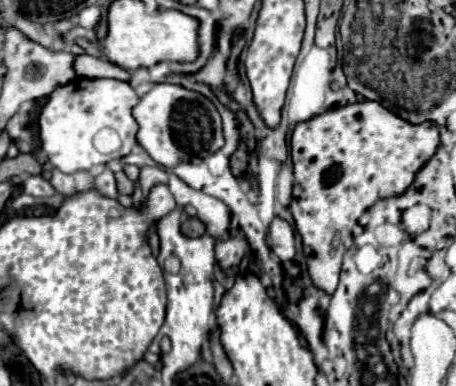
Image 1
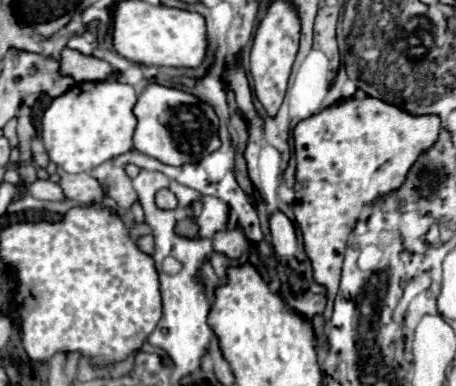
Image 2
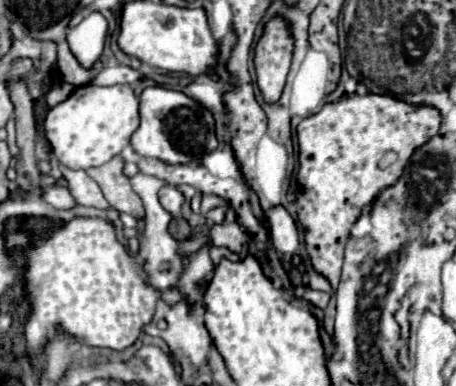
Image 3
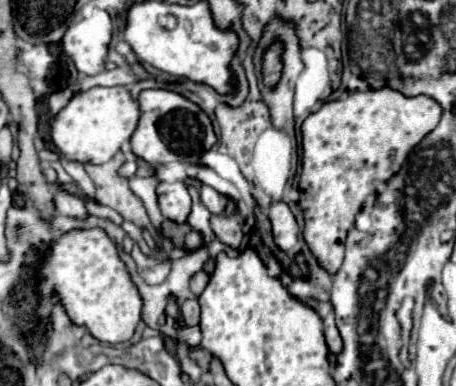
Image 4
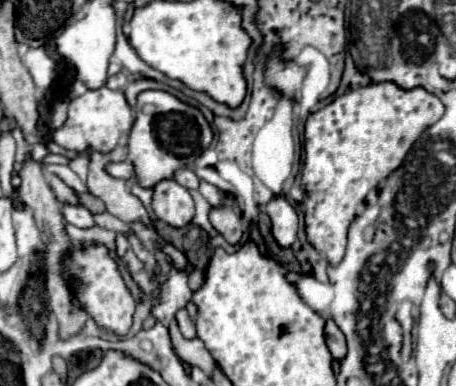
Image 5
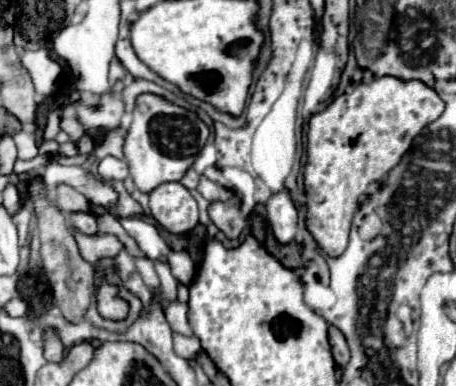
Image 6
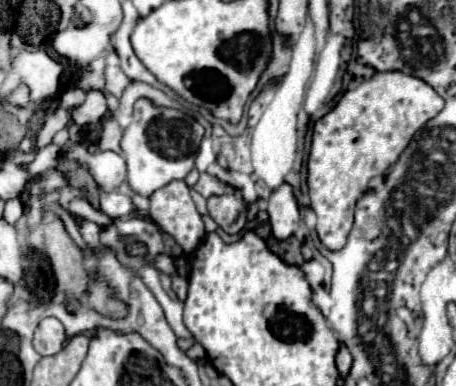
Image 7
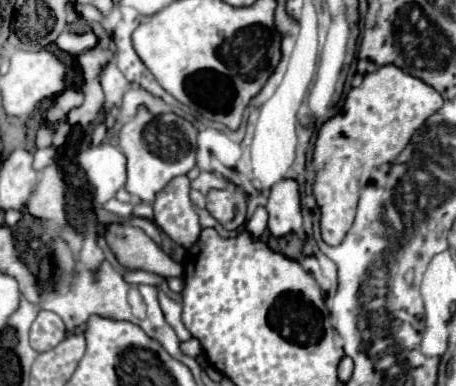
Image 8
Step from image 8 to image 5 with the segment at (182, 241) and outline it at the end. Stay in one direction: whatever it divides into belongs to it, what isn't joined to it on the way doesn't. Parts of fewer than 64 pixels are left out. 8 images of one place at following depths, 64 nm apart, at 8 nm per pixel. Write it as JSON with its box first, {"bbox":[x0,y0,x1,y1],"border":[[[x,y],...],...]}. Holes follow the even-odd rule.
{"bbox":[152,180,196,228],"border":[[[162,180],[154,186],[152,208],[158,220],[174,228],[188,226],[196,214],[190,192],[176,180]]]}

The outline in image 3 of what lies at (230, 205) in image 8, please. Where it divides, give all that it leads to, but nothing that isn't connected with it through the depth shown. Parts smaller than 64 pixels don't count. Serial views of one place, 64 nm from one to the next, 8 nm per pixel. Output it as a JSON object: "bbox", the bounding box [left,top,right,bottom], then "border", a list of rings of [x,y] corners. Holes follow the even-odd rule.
{"bbox":[210,222,248,252],"border":[[[222,222],[222,224],[214,224],[210,228],[210,238],[212,238],[214,246],[226,246],[232,252],[240,252],[244,242],[248,240],[248,234],[236,222],[232,222],[232,224]]]}

